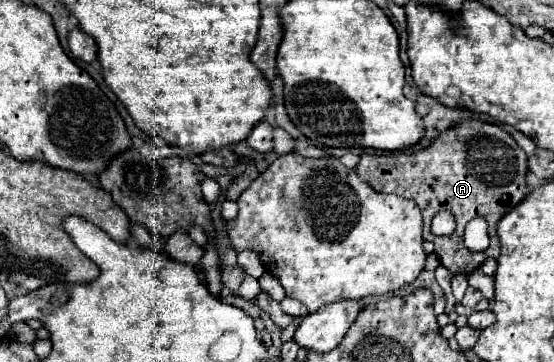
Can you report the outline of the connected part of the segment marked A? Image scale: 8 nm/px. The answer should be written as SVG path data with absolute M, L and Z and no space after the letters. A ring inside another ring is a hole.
M474 118L456 122L448 130L440 132L426 148L416 152L398 150L362 154L356 172L378 192L392 192L404 198L412 198L418 204L424 216L424 240L434 242L434 252L438 254L438 260L452 274L470 274L488 256L496 258L500 254L496 224L528 194L524 182L524 176L528 172L526 154L500 126ZM440 210L448 210L456 220L456 230L450 236L434 236L430 232L430 222ZM478 216L488 222L490 246L486 252L470 252L464 246L464 226Z

